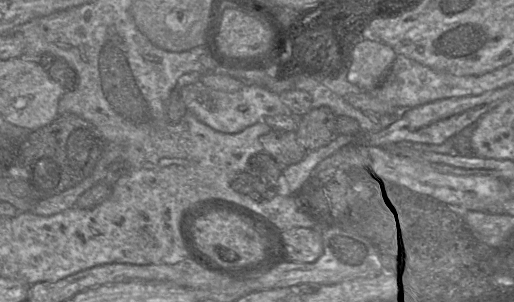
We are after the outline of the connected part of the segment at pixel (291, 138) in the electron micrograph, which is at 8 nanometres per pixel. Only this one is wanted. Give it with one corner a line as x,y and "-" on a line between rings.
270,131
260,137
260,142
263,151
282,166
300,162
308,152
299,144
295,132

